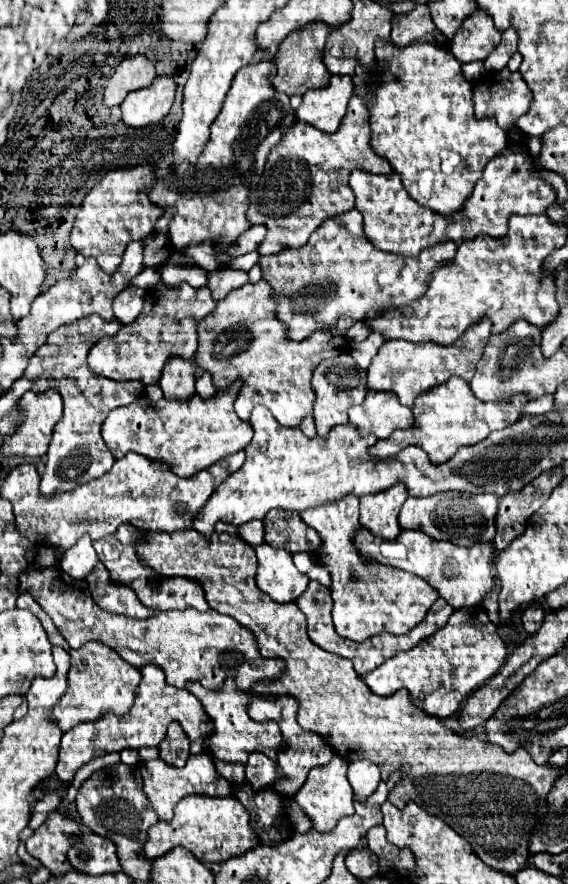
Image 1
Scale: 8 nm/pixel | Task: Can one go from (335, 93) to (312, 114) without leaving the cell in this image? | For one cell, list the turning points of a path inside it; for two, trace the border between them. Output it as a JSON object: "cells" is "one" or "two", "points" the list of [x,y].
{"cells":"one","points":[[319,106]]}

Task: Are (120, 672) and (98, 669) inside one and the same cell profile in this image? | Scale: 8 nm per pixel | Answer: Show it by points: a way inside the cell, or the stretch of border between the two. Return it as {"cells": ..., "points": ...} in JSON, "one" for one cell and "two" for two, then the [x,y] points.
{"cells":"one","points":[[109,668]]}

